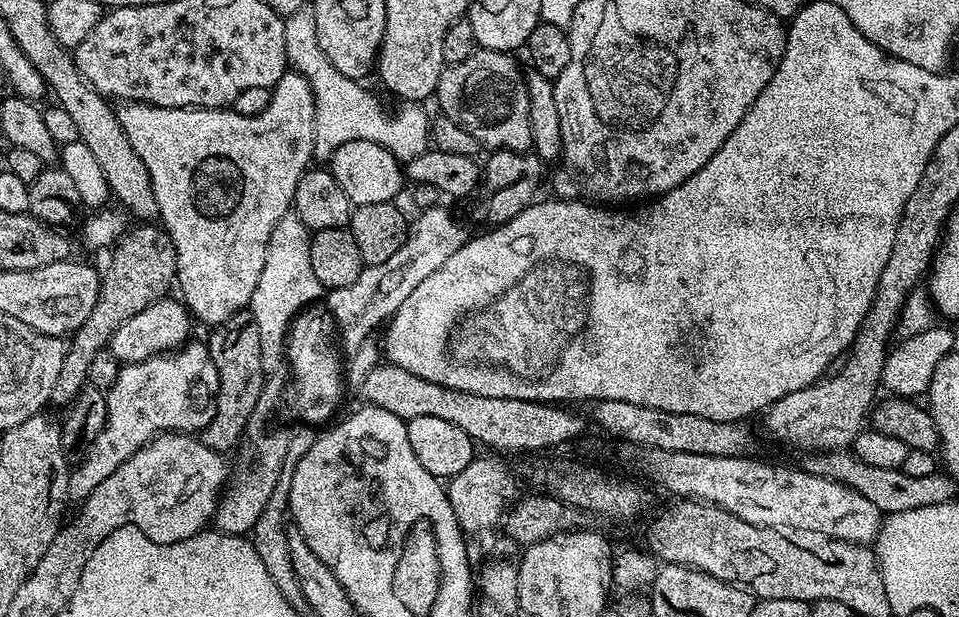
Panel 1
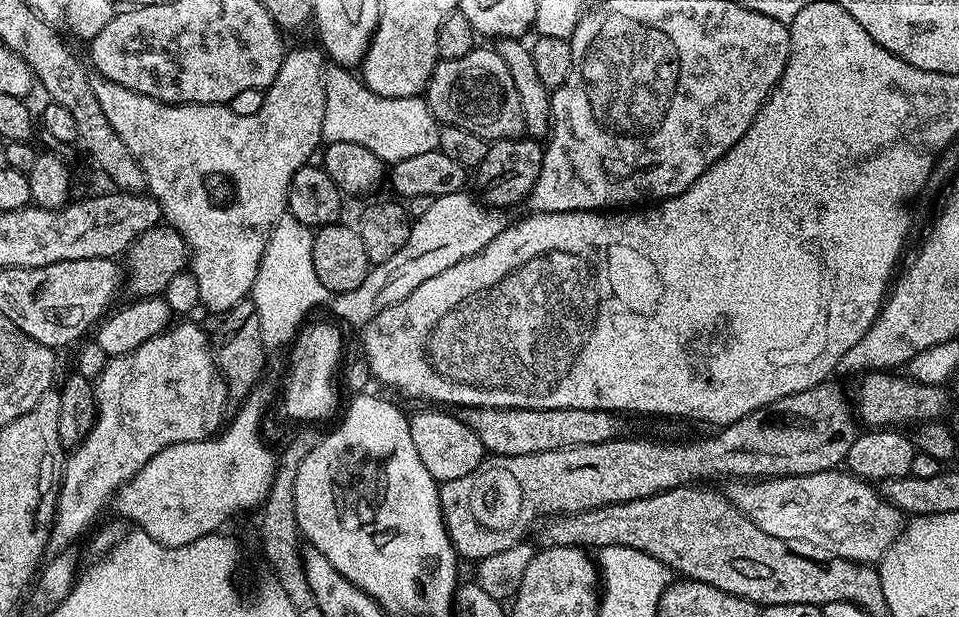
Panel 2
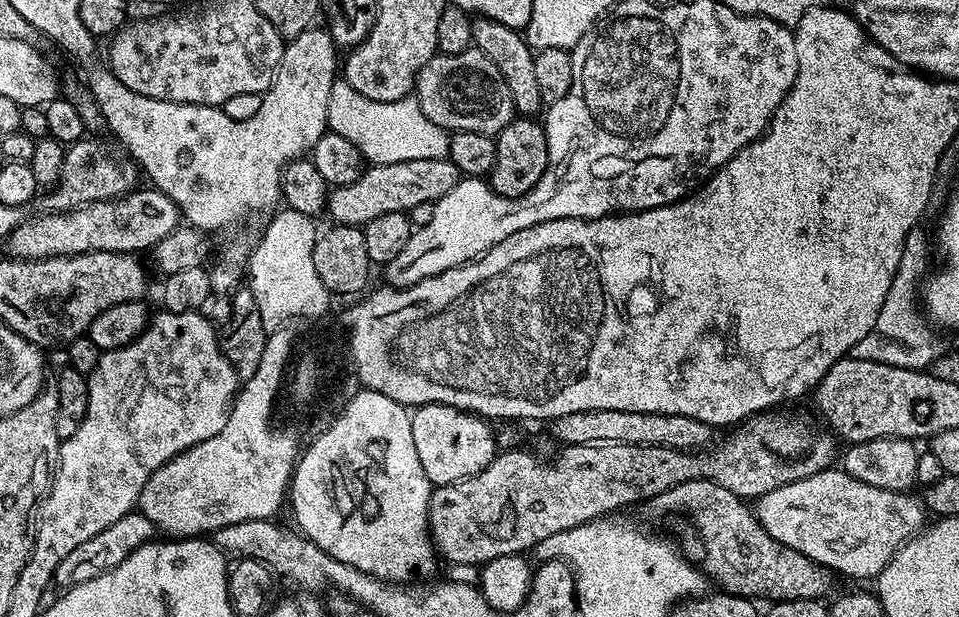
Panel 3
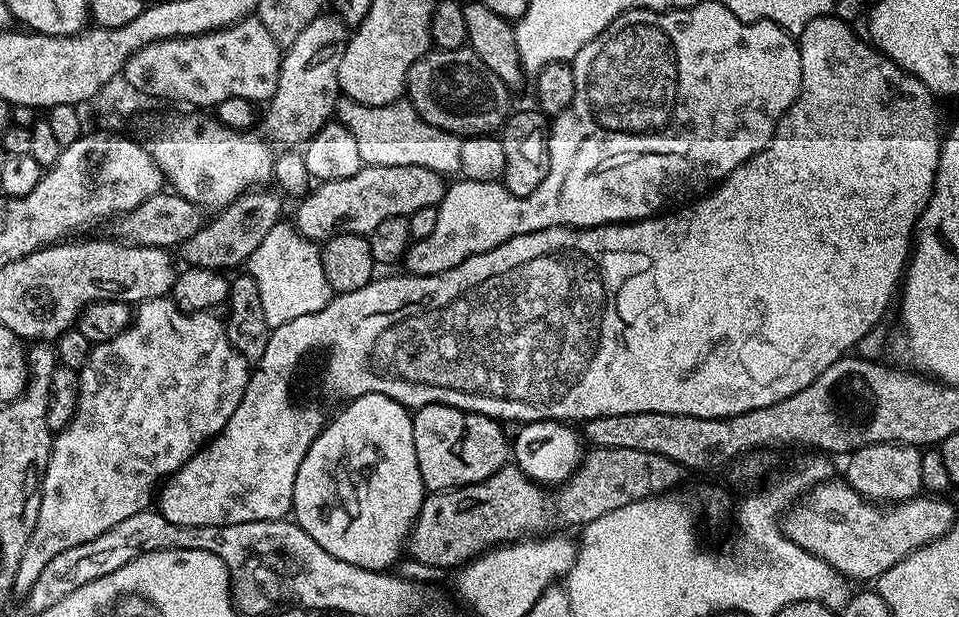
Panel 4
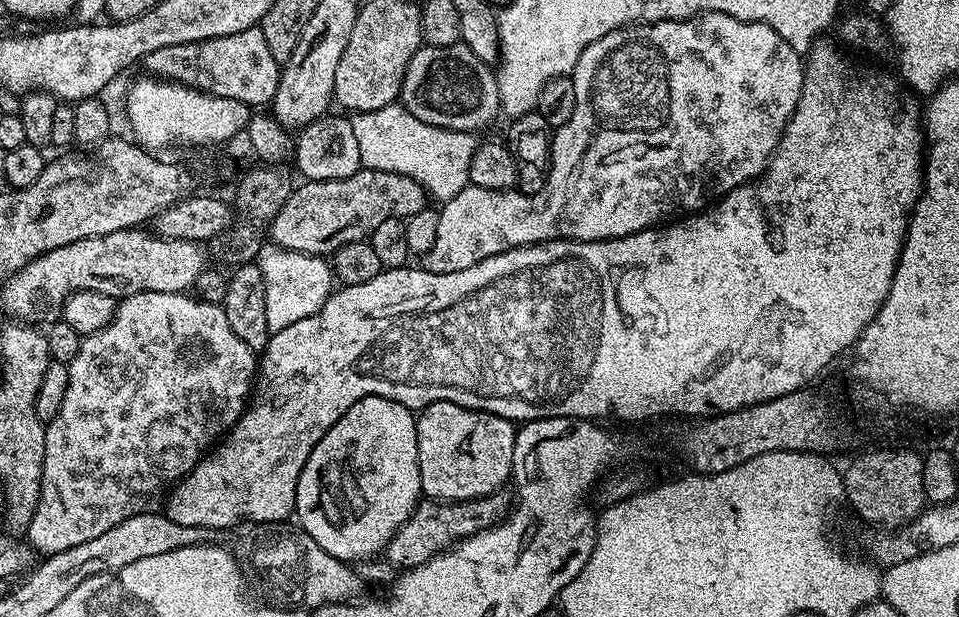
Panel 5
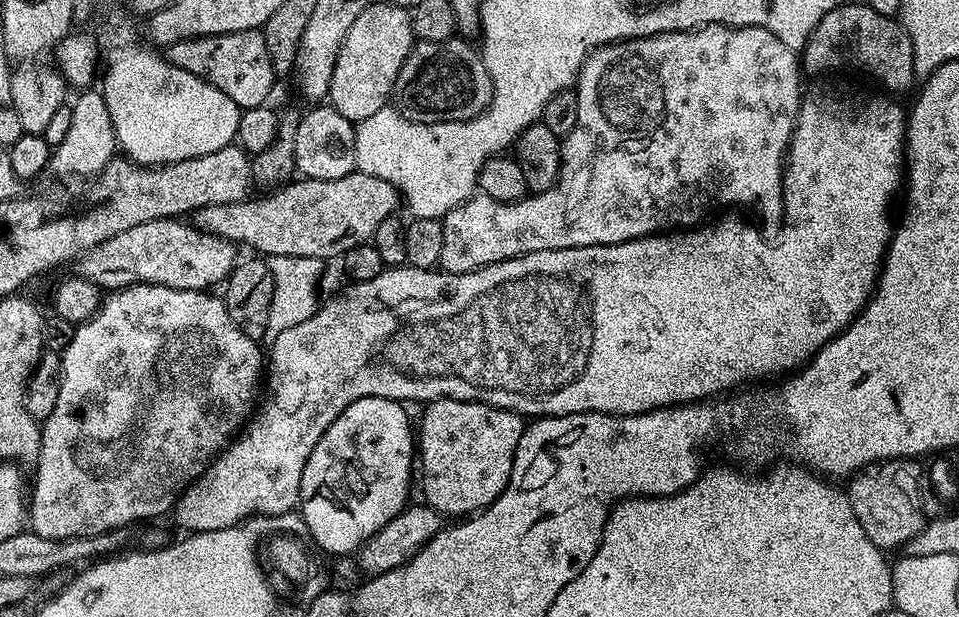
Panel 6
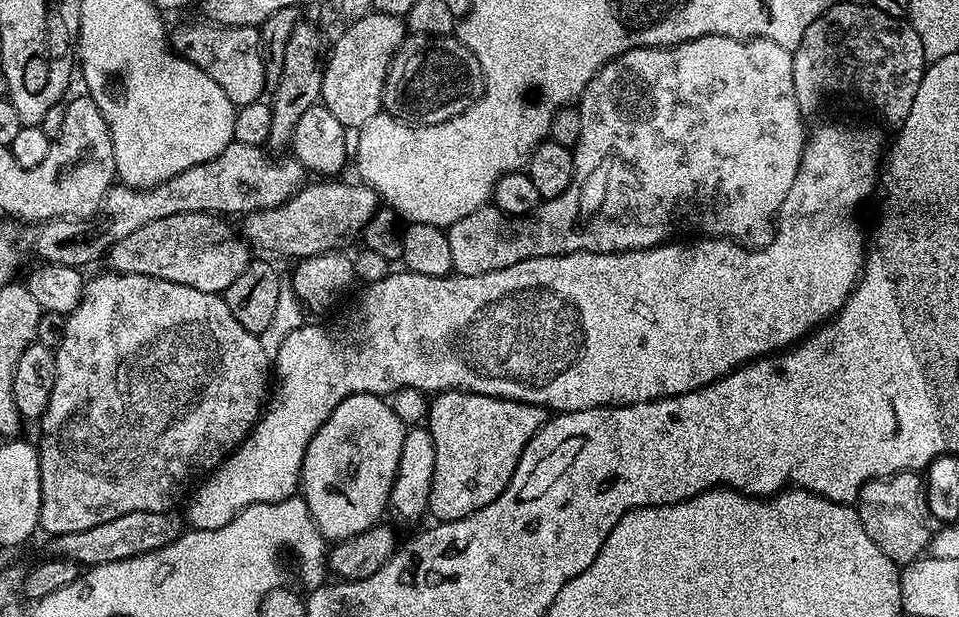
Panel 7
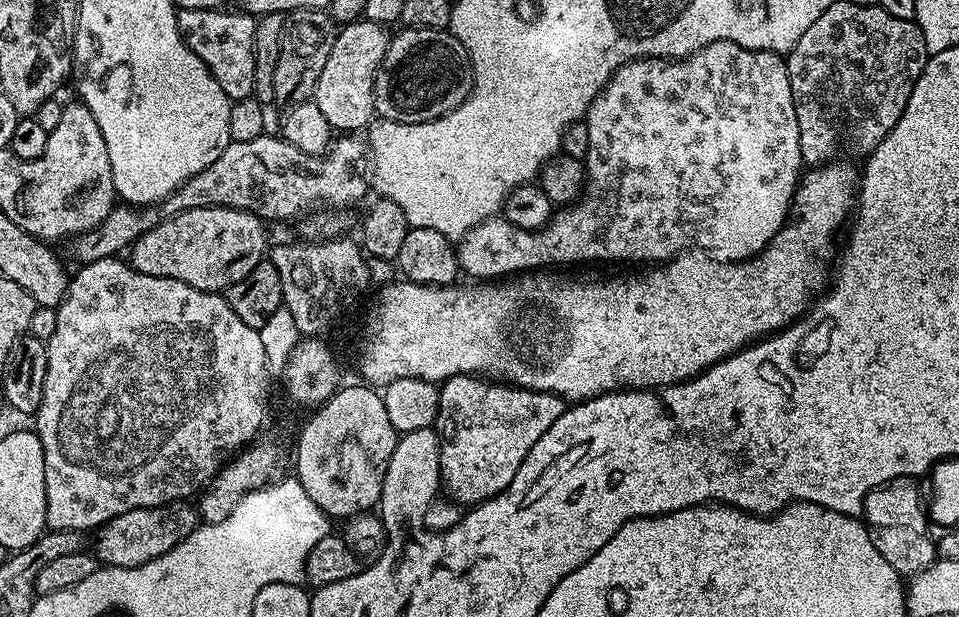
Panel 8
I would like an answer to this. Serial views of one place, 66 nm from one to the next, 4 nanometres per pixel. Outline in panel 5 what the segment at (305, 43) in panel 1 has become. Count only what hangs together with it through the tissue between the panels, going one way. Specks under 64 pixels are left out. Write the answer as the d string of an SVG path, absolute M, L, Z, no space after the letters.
M399 102L382 106L382 110L355 113L351 121L363 167L406 174L406 178L414 178L437 202L454 198L454 194L468 187L470 158L474 158L478 143L473 133L455 132L422 122Z

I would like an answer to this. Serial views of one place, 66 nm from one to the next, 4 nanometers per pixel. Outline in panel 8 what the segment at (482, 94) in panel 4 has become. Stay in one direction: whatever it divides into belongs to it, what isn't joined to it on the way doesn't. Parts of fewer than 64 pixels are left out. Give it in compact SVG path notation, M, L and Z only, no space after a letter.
M438 28L399 29L401 32L391 37L388 49L378 66L378 74L374 78L375 115L381 120L393 120L403 124L417 124L427 120L437 120L455 108L472 94L472 61L468 59L468 51L464 44L458 42L452 33Z

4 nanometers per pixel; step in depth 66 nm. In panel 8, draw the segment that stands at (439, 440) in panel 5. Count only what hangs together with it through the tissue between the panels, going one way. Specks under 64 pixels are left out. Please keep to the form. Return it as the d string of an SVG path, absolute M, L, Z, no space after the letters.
M462 375L445 380L439 385L439 394L440 401L438 402L434 429L440 438L442 488L445 493L448 491L447 499L460 506L465 506L464 504L480 506L483 505L484 501L492 500L495 496L506 491L510 482L514 482L514 474L518 474L518 466L522 466L522 462L526 458L526 454L530 454L534 442L538 442L538 438L542 438L542 434L546 434L546 430L550 430L550 426L554 426L554 422L558 422L558 418L562 418L562 414L566 411L566 402L560 396L549 392L535 392L529 388L517 388L515 384L505 384L483 376Z

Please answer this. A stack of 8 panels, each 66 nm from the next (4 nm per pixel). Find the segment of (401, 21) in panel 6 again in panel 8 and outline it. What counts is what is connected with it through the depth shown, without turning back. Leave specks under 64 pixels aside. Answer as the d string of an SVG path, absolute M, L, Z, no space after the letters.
M357 18L345 23L336 33L336 41L330 50L330 58L326 58L326 67L322 69L322 75L318 77L318 86L314 103L318 110L322 110L322 118L330 122L330 126L340 134L356 134L367 129L374 119L376 107L374 106L374 78L378 74L378 66L388 49L390 32L387 27L378 22L370 22L363 18Z

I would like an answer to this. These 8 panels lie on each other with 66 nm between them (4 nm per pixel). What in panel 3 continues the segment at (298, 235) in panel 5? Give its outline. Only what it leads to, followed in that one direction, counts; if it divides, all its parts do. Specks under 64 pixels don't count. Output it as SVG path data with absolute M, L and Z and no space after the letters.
M414 158L414 162L390 162L389 164L374 164L365 167L358 179L349 184L333 187L328 194L328 207L326 216L329 216L333 225L359 228L371 222L374 218L382 218L382 214L394 214L395 212L411 213L414 206L422 202L435 204L442 198L442 194L450 194L454 186L462 178L462 173L454 162L447 158Z

